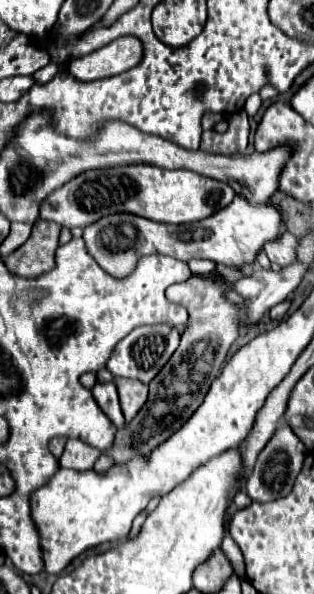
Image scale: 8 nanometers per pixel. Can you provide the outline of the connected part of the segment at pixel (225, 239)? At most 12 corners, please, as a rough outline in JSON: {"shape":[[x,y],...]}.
{"shape":[[241,193],[203,221],[129,213],[87,225],[89,255],[121,279],[139,257],[247,267],[283,235],[271,201]]}

